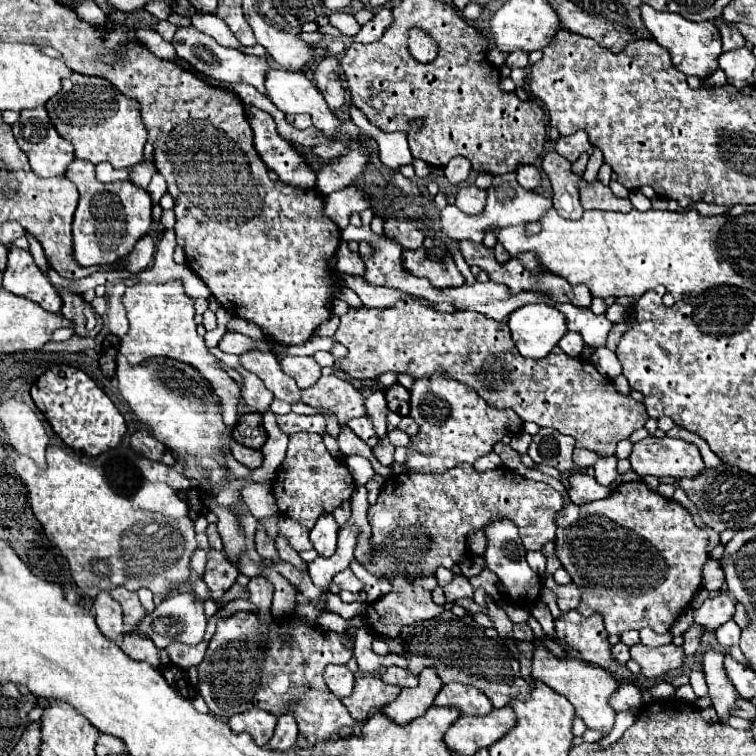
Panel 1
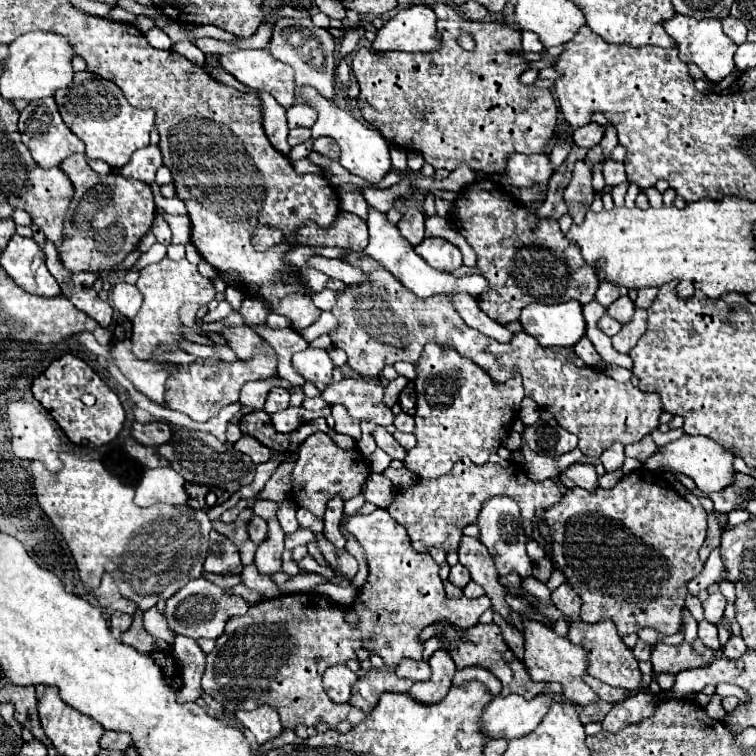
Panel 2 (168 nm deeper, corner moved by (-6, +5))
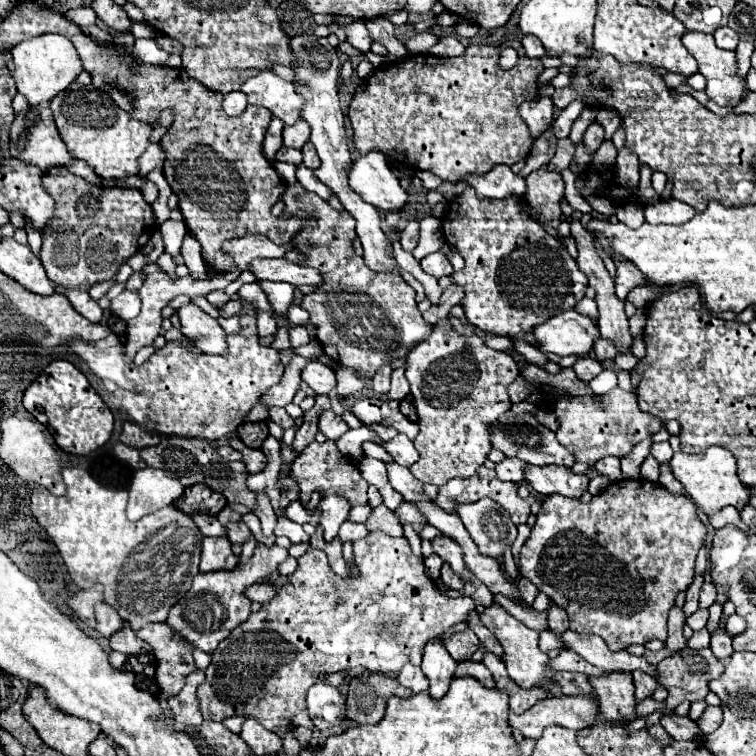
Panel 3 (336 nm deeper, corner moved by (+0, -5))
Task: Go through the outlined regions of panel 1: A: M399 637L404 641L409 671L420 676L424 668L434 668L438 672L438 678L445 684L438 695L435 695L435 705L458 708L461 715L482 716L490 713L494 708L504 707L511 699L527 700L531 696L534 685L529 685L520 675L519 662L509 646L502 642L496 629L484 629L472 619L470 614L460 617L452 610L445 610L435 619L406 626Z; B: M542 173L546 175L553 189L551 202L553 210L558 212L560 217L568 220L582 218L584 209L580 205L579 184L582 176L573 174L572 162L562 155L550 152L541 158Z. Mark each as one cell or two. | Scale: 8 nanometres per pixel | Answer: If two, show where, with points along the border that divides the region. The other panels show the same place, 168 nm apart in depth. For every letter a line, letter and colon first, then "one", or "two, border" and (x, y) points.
A: two, border (445, 684), (450, 681), (456, 681), (473, 685), (481, 690), (495, 707)
B: one

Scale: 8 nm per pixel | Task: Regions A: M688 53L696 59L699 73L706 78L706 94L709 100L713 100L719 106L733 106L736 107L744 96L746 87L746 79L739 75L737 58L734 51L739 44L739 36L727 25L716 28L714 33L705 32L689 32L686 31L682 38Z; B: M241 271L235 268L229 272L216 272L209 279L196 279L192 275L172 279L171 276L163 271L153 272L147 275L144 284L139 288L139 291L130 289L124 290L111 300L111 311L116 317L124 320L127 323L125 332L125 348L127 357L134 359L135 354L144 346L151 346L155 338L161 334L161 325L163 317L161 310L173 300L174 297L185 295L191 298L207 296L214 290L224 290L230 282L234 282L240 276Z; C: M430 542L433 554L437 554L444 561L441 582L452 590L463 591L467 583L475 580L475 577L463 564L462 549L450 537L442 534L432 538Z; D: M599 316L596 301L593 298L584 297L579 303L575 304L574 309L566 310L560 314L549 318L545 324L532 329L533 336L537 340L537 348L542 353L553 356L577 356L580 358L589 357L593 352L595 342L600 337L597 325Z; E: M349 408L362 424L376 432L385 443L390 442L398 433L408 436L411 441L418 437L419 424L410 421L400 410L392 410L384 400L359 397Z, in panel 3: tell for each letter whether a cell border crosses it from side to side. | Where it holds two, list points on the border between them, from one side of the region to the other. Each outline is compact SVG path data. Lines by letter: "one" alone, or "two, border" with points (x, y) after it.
A: two, border (713, 33), (714, 41), (719, 47), (733, 51)
B: two, border (139, 291), (140, 309), (127, 323)
C: two, border (444, 562), (455, 572), (466, 584)
D: two, border (572, 309), (585, 313), (596, 321)
E: two, border (367, 425), (375, 422), (382, 423), (393, 427), (399, 432)

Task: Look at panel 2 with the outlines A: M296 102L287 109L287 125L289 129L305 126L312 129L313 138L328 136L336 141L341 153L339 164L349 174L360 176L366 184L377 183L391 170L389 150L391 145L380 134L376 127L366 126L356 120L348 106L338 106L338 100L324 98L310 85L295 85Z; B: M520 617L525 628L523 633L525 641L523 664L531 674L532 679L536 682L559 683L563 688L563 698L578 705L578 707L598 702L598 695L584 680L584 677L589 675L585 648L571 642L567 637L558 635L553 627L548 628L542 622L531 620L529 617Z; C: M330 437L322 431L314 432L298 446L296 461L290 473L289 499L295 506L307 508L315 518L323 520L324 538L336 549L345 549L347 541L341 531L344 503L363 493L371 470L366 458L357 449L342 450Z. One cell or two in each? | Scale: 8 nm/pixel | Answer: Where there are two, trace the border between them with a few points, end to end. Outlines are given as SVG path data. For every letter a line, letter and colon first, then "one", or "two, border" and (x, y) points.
A: two, border (296, 102), (309, 105), (317, 114), (312, 129)
B: one
C: two, border (344, 501), (338, 496), (333, 497), (325, 506), (323, 519)

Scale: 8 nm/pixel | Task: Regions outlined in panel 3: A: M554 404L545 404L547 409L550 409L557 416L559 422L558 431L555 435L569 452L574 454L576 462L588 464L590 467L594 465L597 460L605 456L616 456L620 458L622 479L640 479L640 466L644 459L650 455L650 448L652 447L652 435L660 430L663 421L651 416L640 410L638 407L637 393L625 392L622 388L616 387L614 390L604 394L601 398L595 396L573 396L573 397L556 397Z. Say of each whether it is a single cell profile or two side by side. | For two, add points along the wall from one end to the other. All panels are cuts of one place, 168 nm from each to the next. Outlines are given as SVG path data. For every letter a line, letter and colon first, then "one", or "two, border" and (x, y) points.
A: two, border (650, 439), (641, 439), (620, 459)

